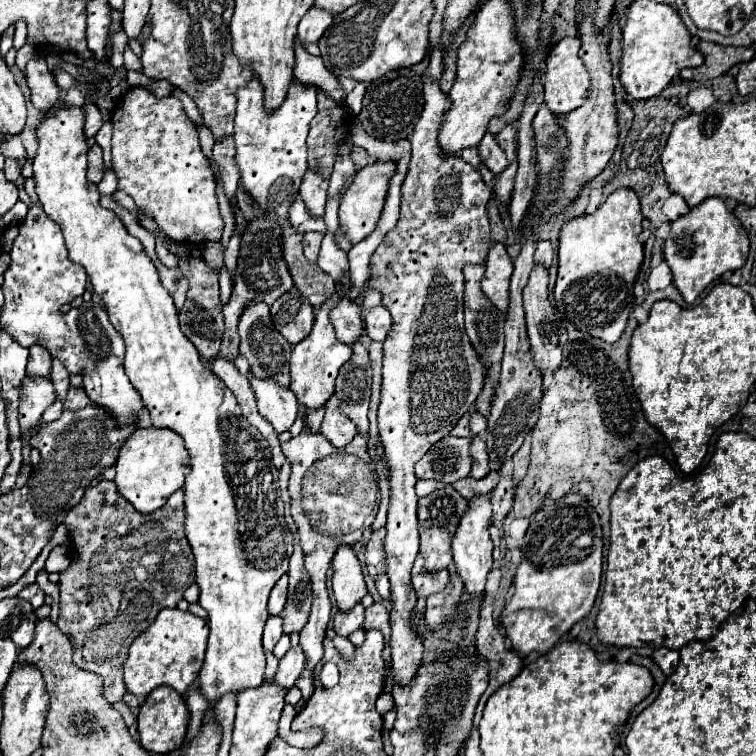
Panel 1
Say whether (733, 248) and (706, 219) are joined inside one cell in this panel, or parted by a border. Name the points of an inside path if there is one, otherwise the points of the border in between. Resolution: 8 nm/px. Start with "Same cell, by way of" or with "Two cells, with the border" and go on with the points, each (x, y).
Same cell, by way of (717, 235)

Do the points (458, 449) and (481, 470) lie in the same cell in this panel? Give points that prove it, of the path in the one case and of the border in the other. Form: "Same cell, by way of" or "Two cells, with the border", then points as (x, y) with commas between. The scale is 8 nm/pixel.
Two cells, with the border (470, 475), (472, 463), (472, 459), (469, 455), (471, 437)

